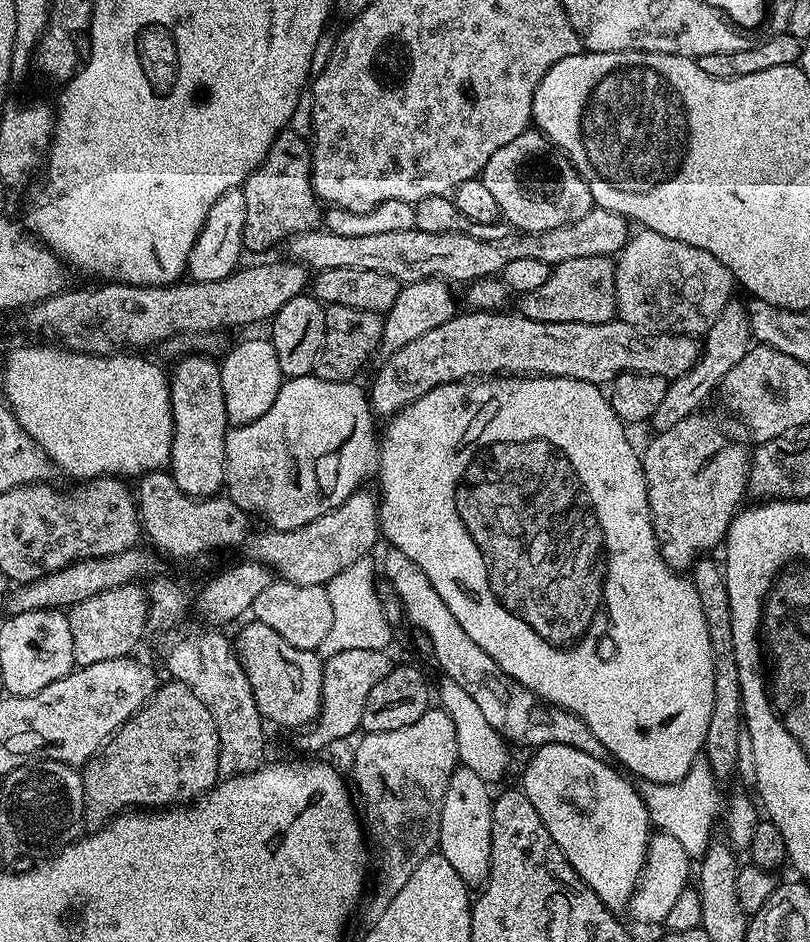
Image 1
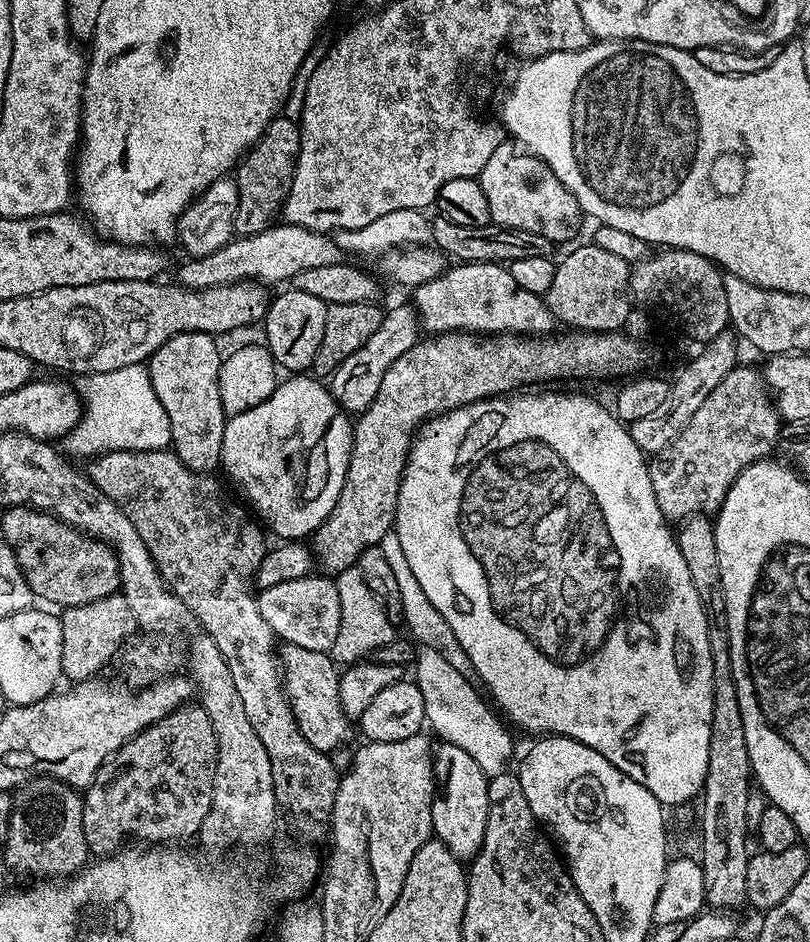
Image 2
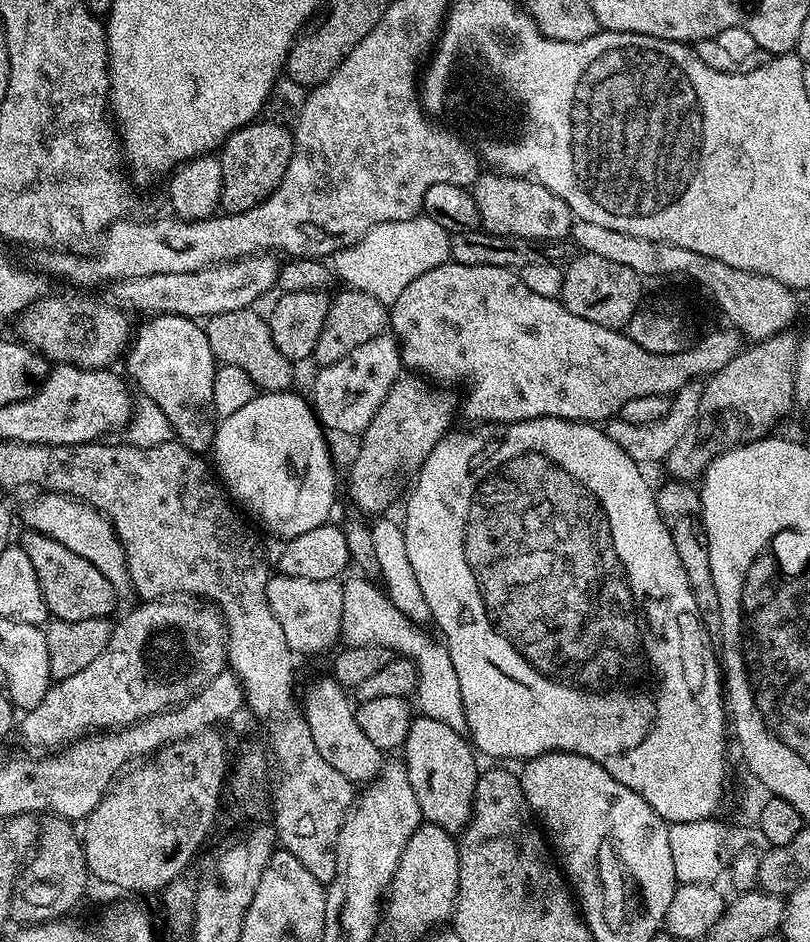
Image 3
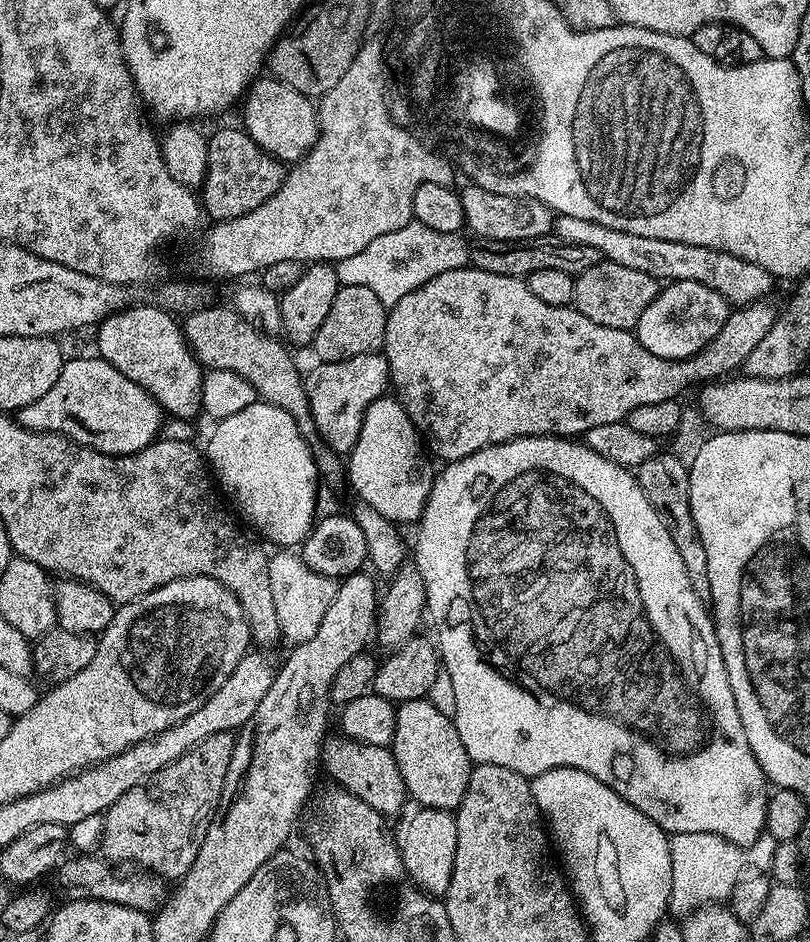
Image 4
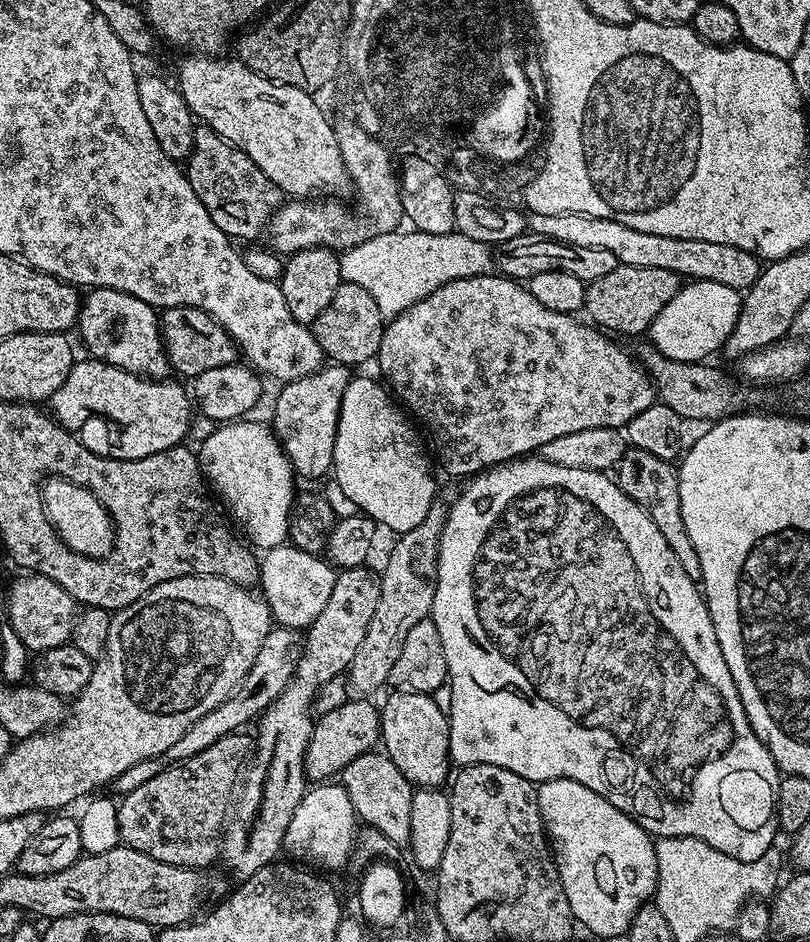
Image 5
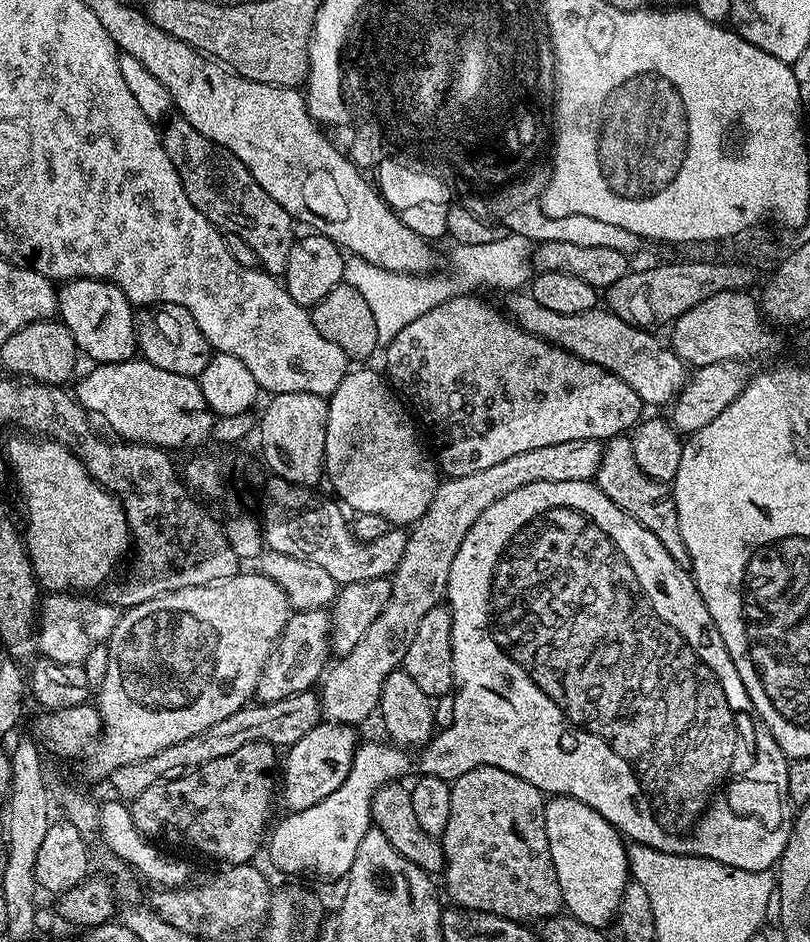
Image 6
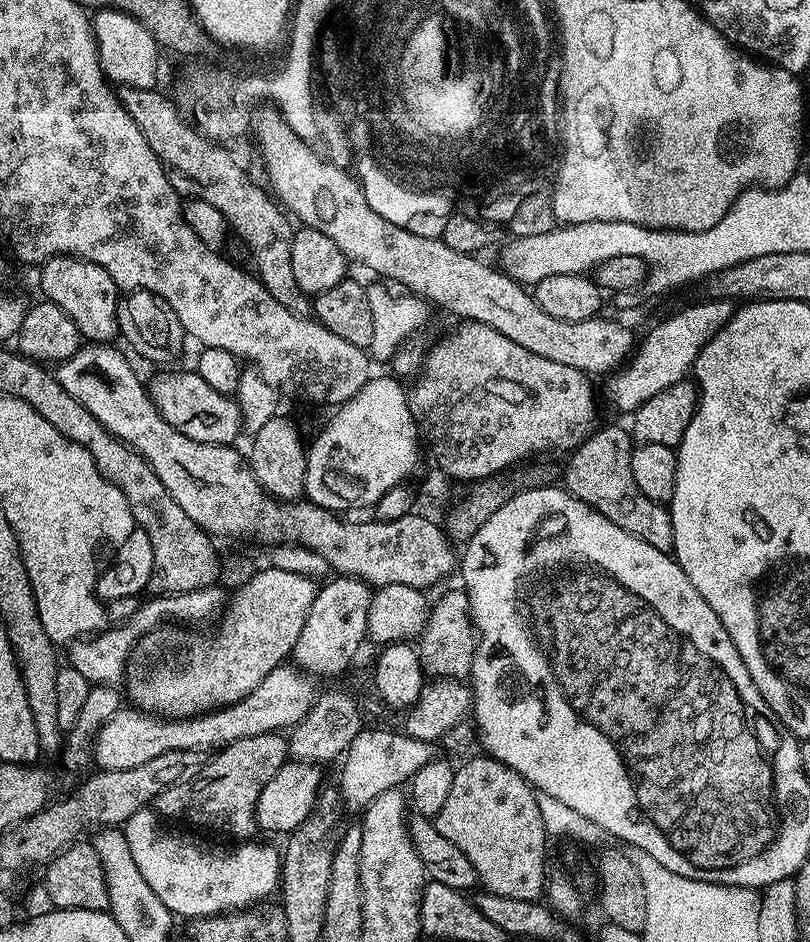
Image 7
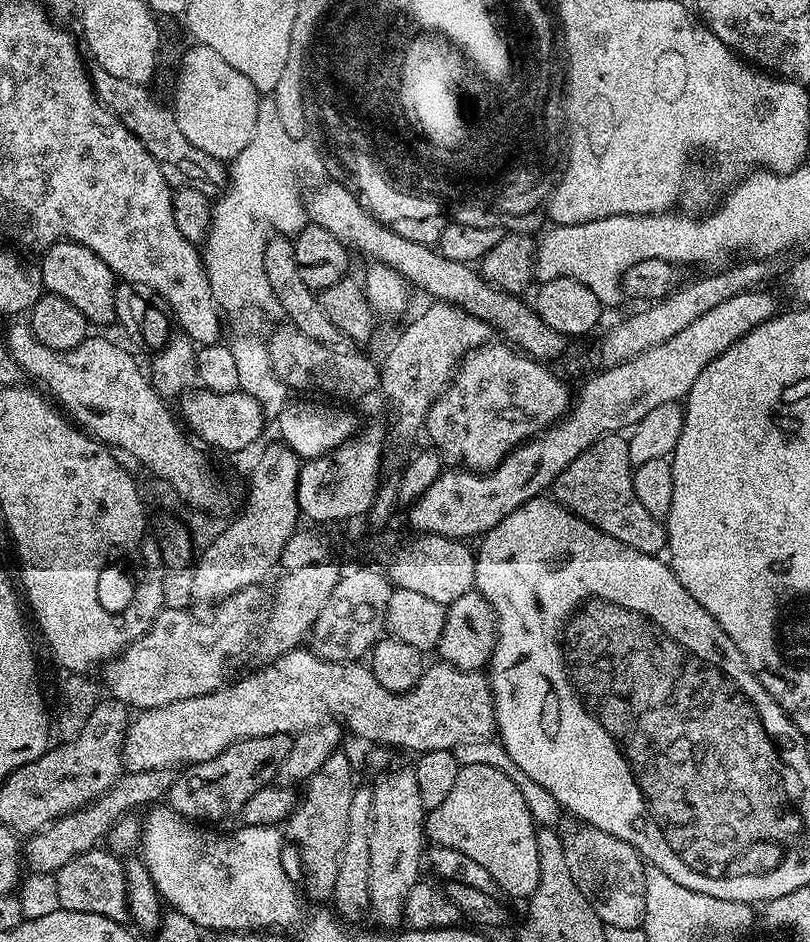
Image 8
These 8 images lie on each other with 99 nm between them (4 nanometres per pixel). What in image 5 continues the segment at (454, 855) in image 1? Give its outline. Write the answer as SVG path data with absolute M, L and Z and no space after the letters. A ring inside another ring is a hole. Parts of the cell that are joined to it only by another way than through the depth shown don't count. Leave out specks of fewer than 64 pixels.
M396 690L391 694L393 696L379 709L383 751L412 785L440 788L443 780L445 783L450 776L448 713L438 710L435 699L429 693Z

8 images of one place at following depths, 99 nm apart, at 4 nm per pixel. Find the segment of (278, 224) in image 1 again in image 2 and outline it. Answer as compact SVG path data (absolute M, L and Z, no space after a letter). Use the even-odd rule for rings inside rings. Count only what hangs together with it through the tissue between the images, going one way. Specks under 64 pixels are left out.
M281 114L270 122L270 126L266 126L260 141L240 157L234 169L234 179L238 186L234 229L237 237L253 236L273 223L272 215L281 211L284 199L288 196L288 187L294 178L299 153L300 125Z

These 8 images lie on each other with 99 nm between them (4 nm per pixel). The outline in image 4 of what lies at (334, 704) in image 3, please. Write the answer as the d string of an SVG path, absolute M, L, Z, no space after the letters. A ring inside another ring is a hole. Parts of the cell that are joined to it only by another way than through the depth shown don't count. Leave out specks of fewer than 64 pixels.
M336 734L325 739L322 749L322 765L336 779L335 783L344 788L354 798L362 798L366 806L378 810L381 816L391 818L406 801L402 770L398 770L398 762L392 756L391 747L363 744Z

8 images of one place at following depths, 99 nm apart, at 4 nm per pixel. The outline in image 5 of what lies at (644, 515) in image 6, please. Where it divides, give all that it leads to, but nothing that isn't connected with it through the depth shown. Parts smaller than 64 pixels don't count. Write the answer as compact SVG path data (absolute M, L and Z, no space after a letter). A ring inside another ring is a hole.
M629 447L614 468L614 479L631 500L638 502L646 514L658 526L662 538L666 538L666 546L674 550L674 558L690 578L697 582L702 578L702 562L698 562L698 550L694 550L694 542L690 542L690 534L686 534L686 522L682 522L682 498L680 497L680 474L677 465L670 460L654 458L654 454L646 454L646 450Z

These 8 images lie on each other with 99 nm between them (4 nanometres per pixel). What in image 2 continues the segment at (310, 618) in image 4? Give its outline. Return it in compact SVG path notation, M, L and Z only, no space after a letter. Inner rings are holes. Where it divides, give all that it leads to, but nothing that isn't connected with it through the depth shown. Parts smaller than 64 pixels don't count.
M309 574L302 578L294 578L294 582L281 582L279 586L259 589L256 601L258 610L262 610L262 618L266 618L266 626L285 644L306 646L306 650L318 650L331 653L334 638L338 638L338 626L342 622L342 602L338 602L338 586L335 579L328 574Z

